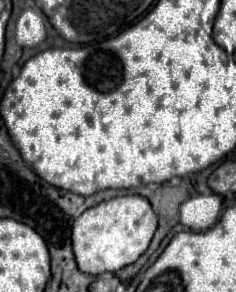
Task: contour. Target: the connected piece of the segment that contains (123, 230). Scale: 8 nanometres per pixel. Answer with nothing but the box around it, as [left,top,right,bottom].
[72,194,158,276]

